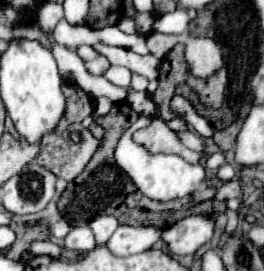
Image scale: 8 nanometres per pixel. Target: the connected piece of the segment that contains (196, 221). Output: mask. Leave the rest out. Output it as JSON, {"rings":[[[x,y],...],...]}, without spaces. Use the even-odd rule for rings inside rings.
{"rings":[[[189,215],[163,231],[163,241],[177,255],[195,253],[201,245],[213,239],[215,221],[209,215]]]}

